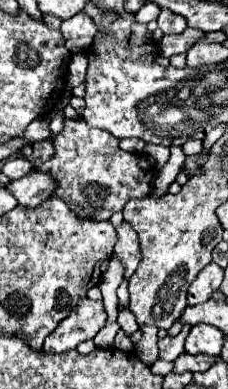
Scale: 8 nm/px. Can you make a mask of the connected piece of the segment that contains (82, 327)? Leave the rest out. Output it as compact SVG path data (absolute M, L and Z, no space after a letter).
M88 297L80 299L78 307L46 337L44 353L64 353L76 349L78 343L94 339L94 335L104 327L106 311L102 301L92 301Z

